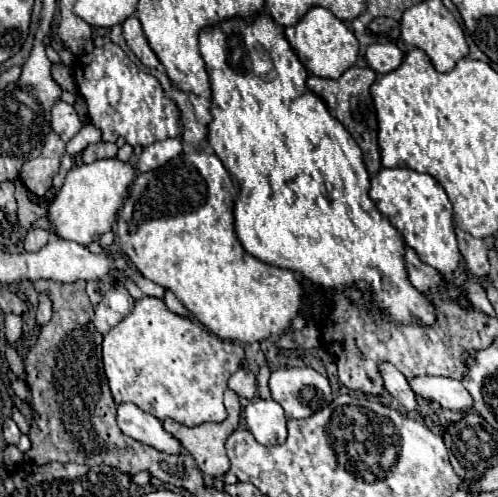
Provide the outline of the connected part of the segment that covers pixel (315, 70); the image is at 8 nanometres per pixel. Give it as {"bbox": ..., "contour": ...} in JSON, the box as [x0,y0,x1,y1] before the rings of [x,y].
{"bbox":[285,8,359,78],"contour":[[[311,8],[295,26],[285,28],[285,38],[289,40],[291,48],[295,50],[297,58],[305,64],[305,68],[313,74],[313,76],[321,76],[321,78],[339,78],[345,70],[349,70],[357,56],[359,56],[359,44],[353,36],[353,32],[341,22],[337,20],[327,8]]]}

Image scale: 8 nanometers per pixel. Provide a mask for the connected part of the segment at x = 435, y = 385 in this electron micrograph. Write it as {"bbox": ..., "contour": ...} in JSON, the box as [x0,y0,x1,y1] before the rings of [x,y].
{"bbox":[409,376,473,412],"contour":[[[423,376],[423,378],[409,380],[409,386],[417,396],[421,396],[429,402],[435,402],[441,408],[465,412],[473,404],[469,392],[465,392],[463,384],[459,380],[453,380],[453,378]]]}

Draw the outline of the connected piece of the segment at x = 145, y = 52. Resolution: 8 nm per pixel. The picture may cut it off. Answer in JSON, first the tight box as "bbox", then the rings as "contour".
{"bbox":[123,16,159,68],"contour":[[[131,16],[123,22],[123,36],[127,40],[127,46],[133,50],[133,54],[141,60],[141,64],[145,64],[147,68],[157,68],[159,66],[159,60],[157,60],[155,52],[151,50],[137,16]]]}

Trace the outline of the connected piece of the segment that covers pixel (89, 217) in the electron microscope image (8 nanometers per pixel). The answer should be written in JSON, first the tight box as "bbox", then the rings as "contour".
{"bbox":[47,160,135,246],"contour":[[[95,160],[93,164],[75,166],[65,176],[63,186],[57,190],[55,200],[47,208],[49,228],[63,240],[73,240],[81,246],[89,246],[111,230],[119,208],[123,206],[123,196],[133,180],[135,172],[129,164],[113,160]]]}

